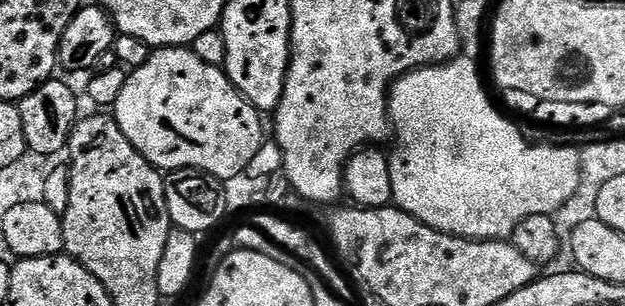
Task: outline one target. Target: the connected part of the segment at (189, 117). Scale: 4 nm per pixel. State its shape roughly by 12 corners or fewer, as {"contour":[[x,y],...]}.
{"contour":[[187,46],[130,69],[113,118],[164,173],[230,182],[261,113]]}

